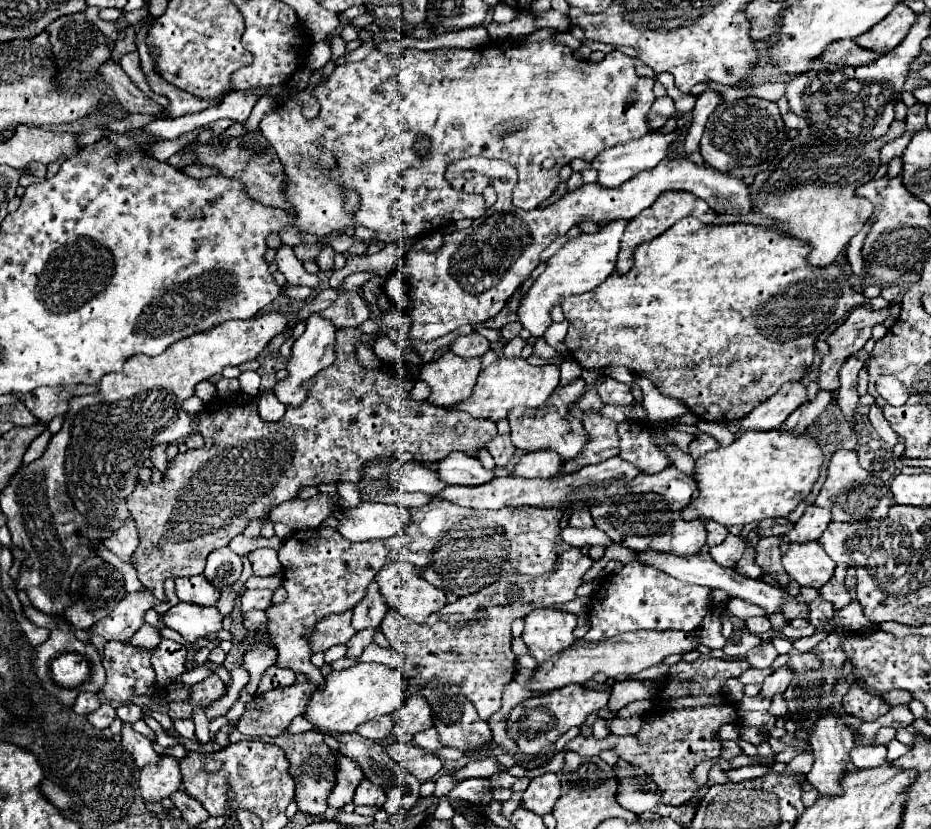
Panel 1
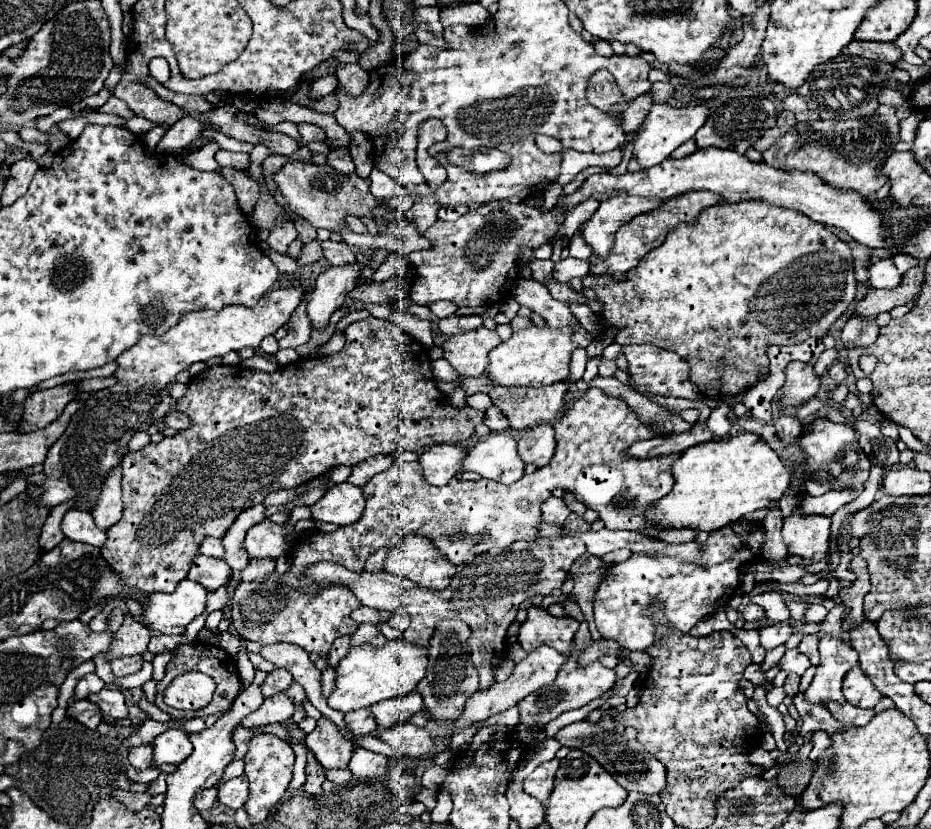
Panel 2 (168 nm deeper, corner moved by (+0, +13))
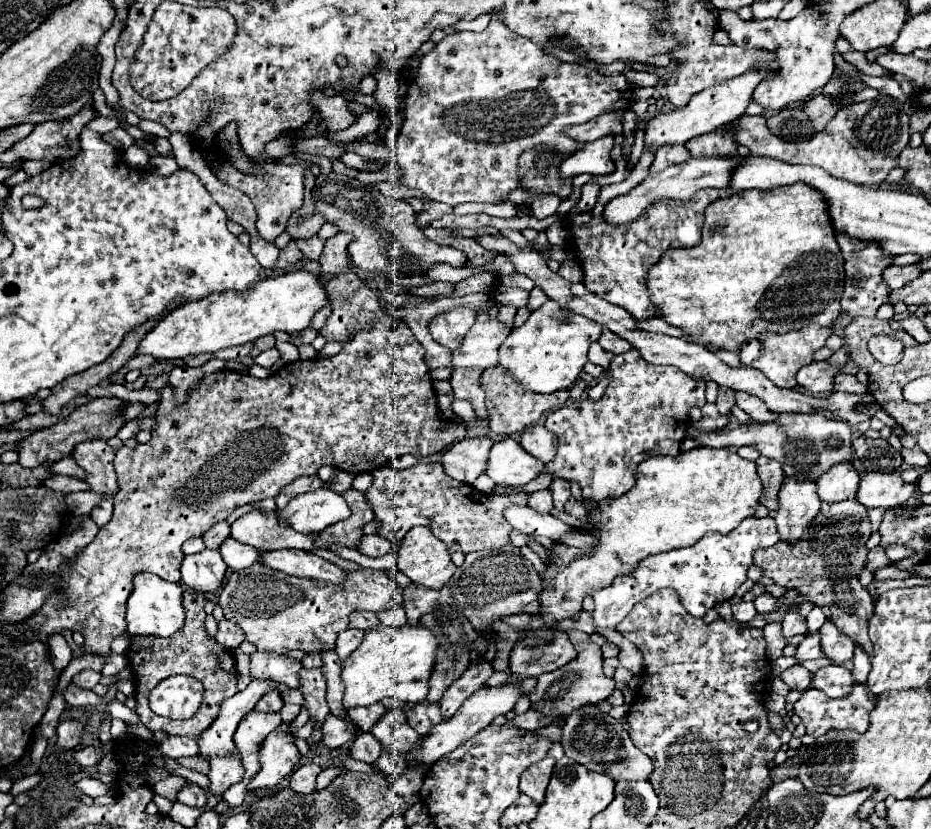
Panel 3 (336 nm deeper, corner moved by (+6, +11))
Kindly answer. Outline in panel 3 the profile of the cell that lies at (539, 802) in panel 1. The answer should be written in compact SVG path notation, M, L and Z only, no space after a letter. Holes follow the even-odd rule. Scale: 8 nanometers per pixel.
M545 757L539 763L535 763L529 769L525 769L523 775L521 775L521 793L529 795L535 803L541 805L543 799L545 799L545 789L549 785L553 765L555 765L555 759Z

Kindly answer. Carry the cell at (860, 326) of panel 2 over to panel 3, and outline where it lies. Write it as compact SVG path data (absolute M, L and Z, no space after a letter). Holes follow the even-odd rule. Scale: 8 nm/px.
M837 235L837 243L841 247L841 253L845 257L845 293L841 297L843 311L855 319L859 315L863 317L875 317L877 309L887 303L889 287L881 283L881 271L883 267L891 265L893 255L887 255L885 251L879 251L879 247L871 247L871 243L859 243L857 239L847 239L847 235Z

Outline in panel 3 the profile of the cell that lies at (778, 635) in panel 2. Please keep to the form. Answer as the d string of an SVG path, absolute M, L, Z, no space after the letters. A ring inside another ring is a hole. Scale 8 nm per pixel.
M789 611L783 619L783 637L789 639L791 635L799 635L799 633L807 633L807 623L805 623L805 617L795 613L795 611Z

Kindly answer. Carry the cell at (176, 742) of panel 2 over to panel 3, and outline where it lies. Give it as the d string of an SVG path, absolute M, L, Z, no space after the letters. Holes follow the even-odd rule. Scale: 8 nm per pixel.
M167 735L167 739L159 741L159 751L165 757L181 759L181 757L195 757L199 753L199 747L195 747L195 739L191 739L191 737Z

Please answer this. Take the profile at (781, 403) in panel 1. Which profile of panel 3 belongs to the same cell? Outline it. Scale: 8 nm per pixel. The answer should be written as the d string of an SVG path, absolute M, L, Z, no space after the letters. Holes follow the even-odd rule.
M813 361L805 367L801 367L795 375L799 389L809 391L811 395L819 395L819 393L829 393L833 389L833 377L839 371L835 367L831 367L827 361Z

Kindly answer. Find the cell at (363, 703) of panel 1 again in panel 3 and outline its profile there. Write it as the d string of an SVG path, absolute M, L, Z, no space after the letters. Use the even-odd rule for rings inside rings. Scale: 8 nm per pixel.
M403 625L403 627L377 627L375 631L365 631L363 643L343 661L341 679L345 685L343 711L357 705L373 705L385 697L395 697L403 703L425 701L427 679L435 661L435 637L423 625Z

